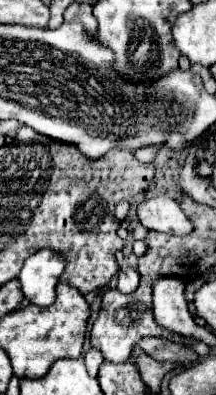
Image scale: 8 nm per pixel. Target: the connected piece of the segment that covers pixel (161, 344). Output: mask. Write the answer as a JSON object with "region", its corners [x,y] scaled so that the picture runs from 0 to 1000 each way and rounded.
{"region":[[[667,853],[639,863],[639,873],[722,914],[815,914],[815,919],[898,919],[907,894],[870,878],[843,878],[787,858],[731,858],[731,853]]]}

